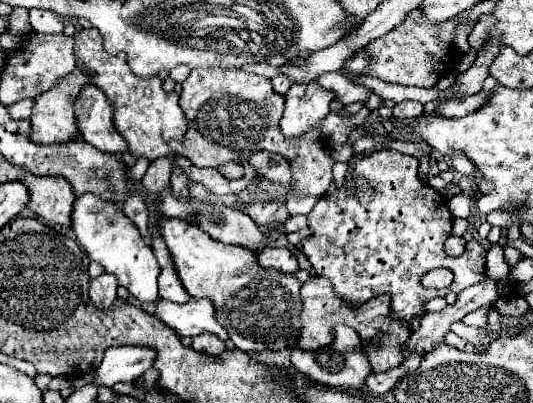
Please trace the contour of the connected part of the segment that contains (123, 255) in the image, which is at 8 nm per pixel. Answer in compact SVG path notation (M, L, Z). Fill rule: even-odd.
M85 193L75 201L71 219L73 233L77 235L77 241L83 245L91 261L103 265L107 273L113 273L119 285L123 285L135 299L145 303L157 301L157 277L161 269L157 267L157 259L153 259L151 247L145 245L139 229L129 217L119 213L115 205L101 201L97 195Z

